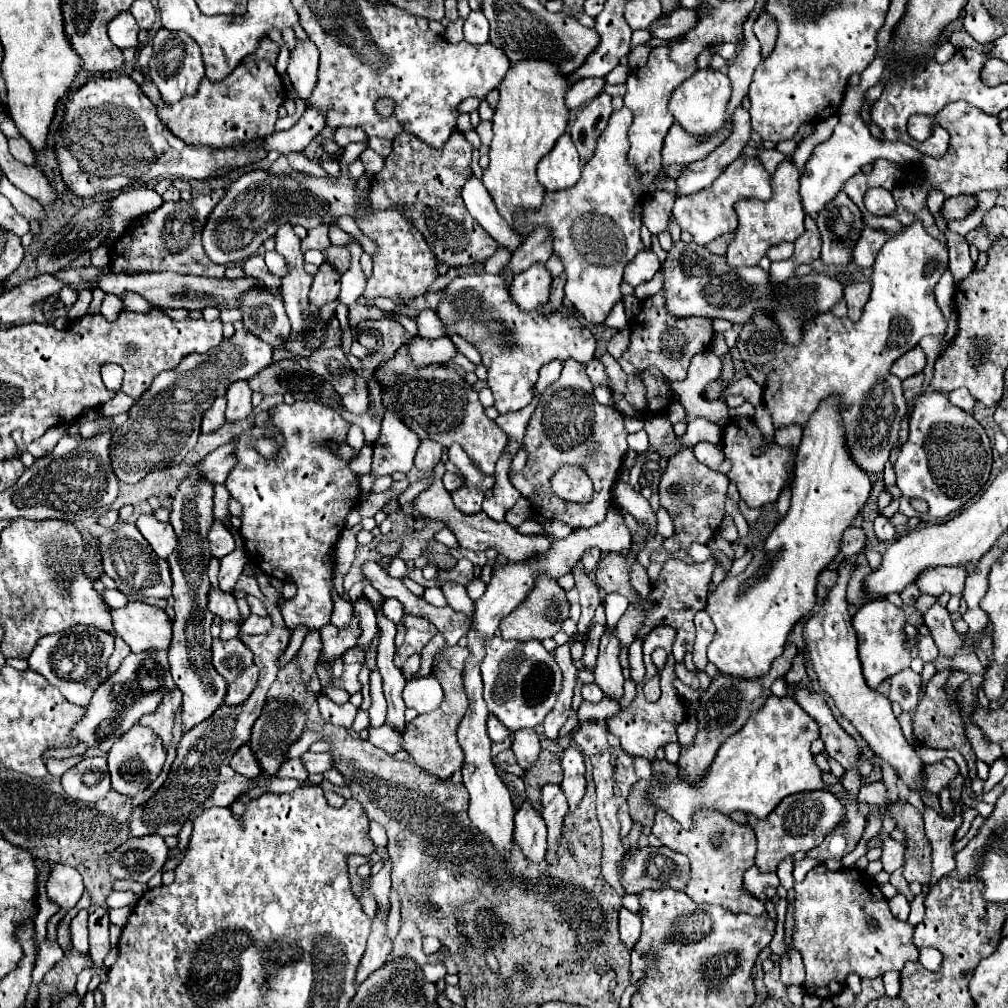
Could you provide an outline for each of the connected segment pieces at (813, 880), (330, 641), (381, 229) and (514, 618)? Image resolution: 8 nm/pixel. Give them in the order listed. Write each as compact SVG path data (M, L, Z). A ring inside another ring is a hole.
M817 866L807 872L801 884L795 884L795 894L795 926L791 944L803 956L806 970L803 987L807 994L831 998L845 988L845 978L849 972L855 972L861 978L875 978L887 970L899 972L907 960L917 960L919 950L913 946L913 928L909 922L897 920L891 914L887 900L879 890L879 884L869 874L857 868L841 868L837 872L831 872L825 866Z
M353 614L347 626L335 628L333 624L323 626L321 630L321 640L323 640L323 650L321 650L321 662L333 662L337 656L341 656L347 648L357 646L357 640L361 636L361 626L359 626L359 616Z
M389 208L389 210L367 210L367 216L361 218L361 222L357 222L357 226L361 228L361 232L365 236L369 236L371 240L377 242L379 252L373 258L373 274L367 280L367 288L365 288L365 298L373 300L377 296L387 296L387 298L395 298L395 296L403 296L403 298L415 298L427 292L429 284L437 278L437 260L433 258L433 252L429 250L425 238L421 236L421 232L417 228L413 228L405 218L403 212L397 208Z
M539 574L535 578L535 586L531 588L531 592L527 594L527 598L509 614L501 620L499 630L501 636L505 640L545 640L545 638L553 638L559 630L561 624L569 618L569 600L565 590L557 584L555 578L547 576L547 574Z

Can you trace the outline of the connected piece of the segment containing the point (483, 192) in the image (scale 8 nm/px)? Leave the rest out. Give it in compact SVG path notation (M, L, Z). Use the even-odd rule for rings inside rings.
M469 176L463 190L461 190L463 202L469 210L469 214L505 248L515 250L521 244L521 238L505 224L505 220L497 214L493 200L485 188L485 184L481 182L481 178L477 176Z

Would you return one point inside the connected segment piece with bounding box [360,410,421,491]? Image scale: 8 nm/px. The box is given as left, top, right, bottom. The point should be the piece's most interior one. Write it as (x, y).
(394, 451)

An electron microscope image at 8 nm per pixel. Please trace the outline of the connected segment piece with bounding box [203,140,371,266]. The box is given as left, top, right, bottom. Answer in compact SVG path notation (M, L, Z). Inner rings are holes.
M365 142L349 144L339 160L341 174L339 176L325 176L317 178L311 174L301 172L301 178L293 178L291 174L271 174L267 170L251 170L241 174L225 188L225 196L207 216L203 228L203 248L211 262L229 266L241 264L247 258L255 256L259 246L277 234L279 226L305 226L307 230L317 228L319 224L337 224L341 216L351 216L359 220L363 210L369 204L369 190L357 192L355 178L349 176L349 164L367 148Z

